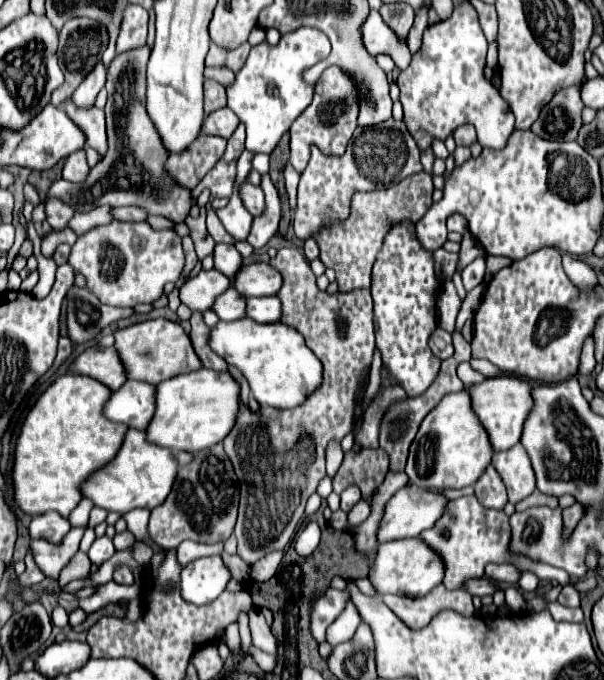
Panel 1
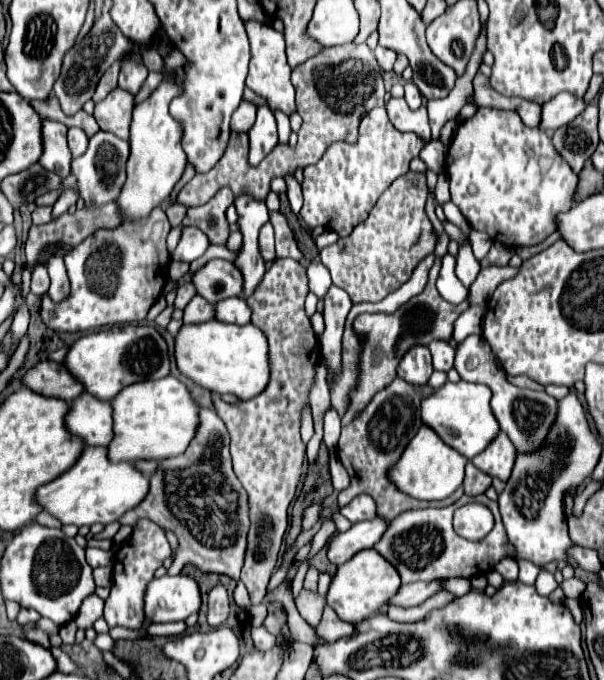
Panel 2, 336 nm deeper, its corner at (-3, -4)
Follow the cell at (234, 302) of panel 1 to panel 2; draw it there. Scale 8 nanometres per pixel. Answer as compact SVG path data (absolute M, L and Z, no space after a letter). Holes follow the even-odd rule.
M195 296L183 312L185 312L185 316L183 316L183 322L185 324L199 324L199 322L205 322L205 320L213 320L215 318L215 306L209 304L201 296Z

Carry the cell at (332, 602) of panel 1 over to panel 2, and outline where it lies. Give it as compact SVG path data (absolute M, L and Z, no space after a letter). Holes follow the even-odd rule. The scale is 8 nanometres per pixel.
M369 548L359 554L355 554L349 562L341 564L337 568L337 574L331 580L329 592L327 592L327 602L333 606L337 616L345 622L357 624L381 610L385 602L389 602L401 588L401 576L393 568L389 560L385 560L377 550Z

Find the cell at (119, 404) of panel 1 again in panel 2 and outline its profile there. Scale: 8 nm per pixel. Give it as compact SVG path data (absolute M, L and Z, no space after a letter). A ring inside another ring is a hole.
M87 392L71 402L71 410L65 422L71 434L81 436L85 444L91 446L109 446L115 436L111 404Z

